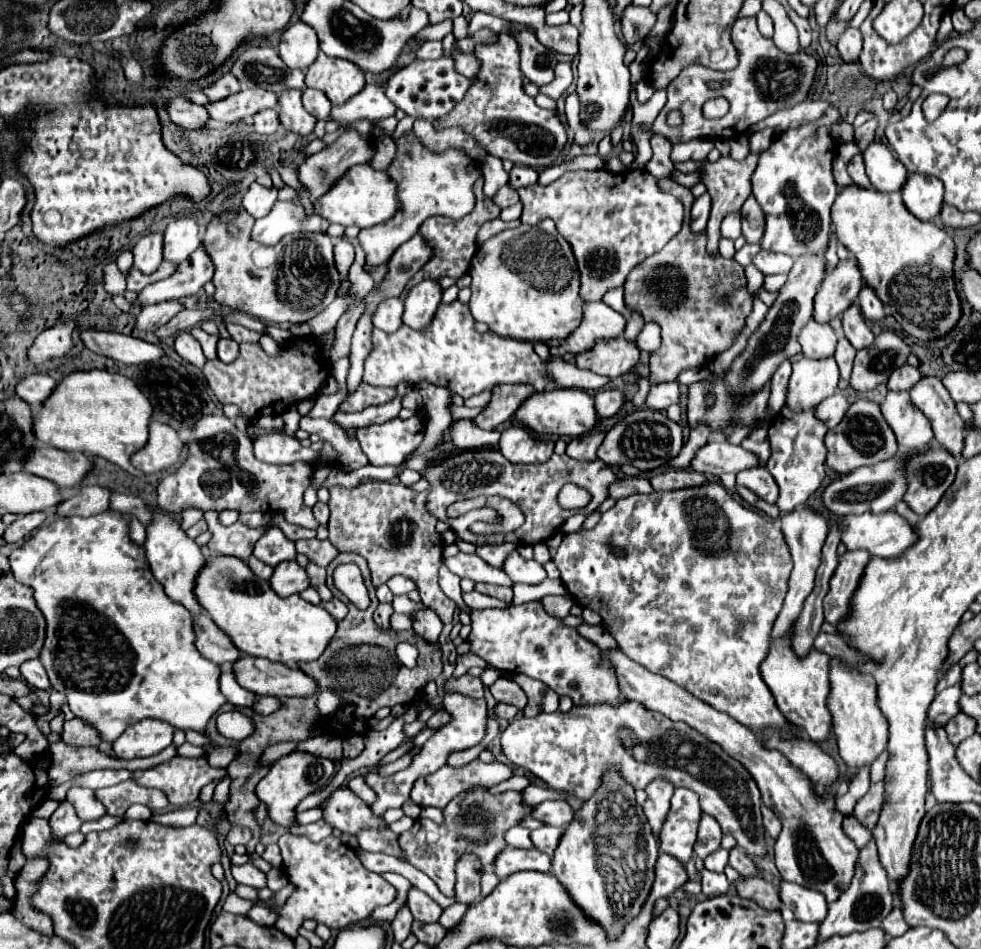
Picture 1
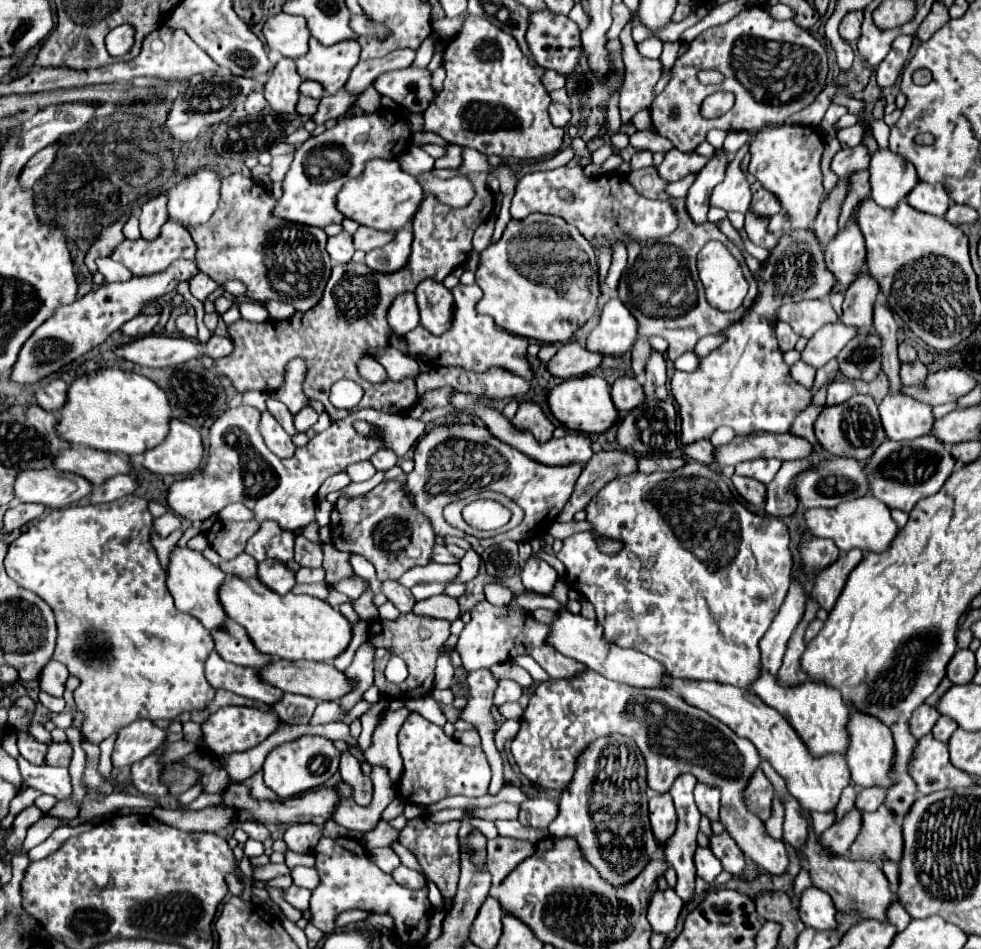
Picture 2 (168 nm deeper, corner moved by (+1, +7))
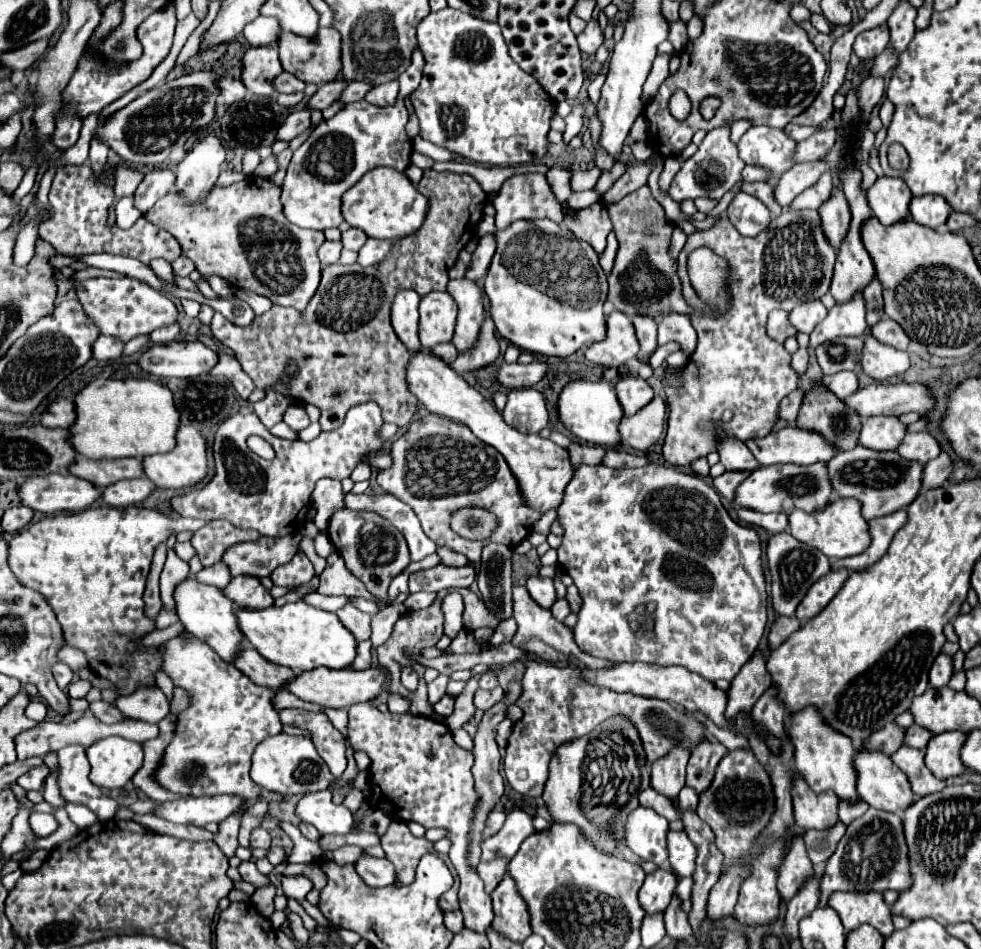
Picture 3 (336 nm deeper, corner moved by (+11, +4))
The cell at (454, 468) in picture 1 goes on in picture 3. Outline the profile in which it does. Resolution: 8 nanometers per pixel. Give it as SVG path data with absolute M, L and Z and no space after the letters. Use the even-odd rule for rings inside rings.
M429 413L413 421L407 433L391 445L391 457L393 465L379 471L377 485L411 505L431 541L439 547L443 545L463 553L471 563L479 563L485 543L503 543L511 549L517 547L529 535L531 525L541 517L523 505L515 477L511 477L511 469L501 453L477 439L463 423ZM463 507L481 507L495 515L497 527L485 541L469 541L449 529L451 515Z

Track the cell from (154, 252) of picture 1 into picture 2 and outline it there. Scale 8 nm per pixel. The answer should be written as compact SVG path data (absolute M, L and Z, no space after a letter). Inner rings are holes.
M157 196L145 202L141 208L141 216L139 216L141 238L155 240L161 232L161 226L167 222L165 216L167 216L167 196Z

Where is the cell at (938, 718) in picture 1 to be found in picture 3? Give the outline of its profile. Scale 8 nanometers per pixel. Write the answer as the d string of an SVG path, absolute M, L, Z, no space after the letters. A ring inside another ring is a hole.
M889 723L887 727L871 733L863 741L863 747L867 751L877 751L879 749L879 751L891 755L901 747L901 741L903 741L903 727L897 727L895 723Z

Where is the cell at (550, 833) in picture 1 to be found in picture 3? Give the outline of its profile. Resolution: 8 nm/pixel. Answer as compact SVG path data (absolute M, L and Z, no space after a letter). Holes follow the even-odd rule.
M491 811L491 813L487 815L487 821L485 821L483 837L495 835L495 831L499 831L499 827L503 827L503 811Z

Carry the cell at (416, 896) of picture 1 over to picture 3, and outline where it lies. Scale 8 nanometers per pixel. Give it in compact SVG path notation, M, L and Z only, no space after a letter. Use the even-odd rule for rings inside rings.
M361 855L359 861L355 863L355 869L359 877L369 885L369 887L387 887L393 885L395 879L395 869L387 859L377 859L371 855Z

